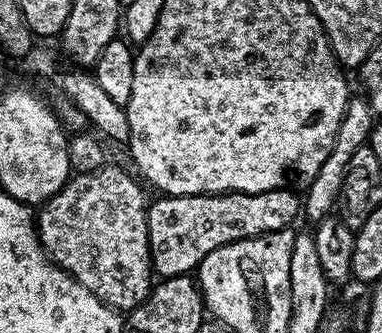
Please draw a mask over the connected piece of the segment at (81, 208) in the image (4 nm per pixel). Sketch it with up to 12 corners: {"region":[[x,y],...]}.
{"region":[[72,174],[38,208],[43,250],[126,313],[153,286],[149,199]]}

